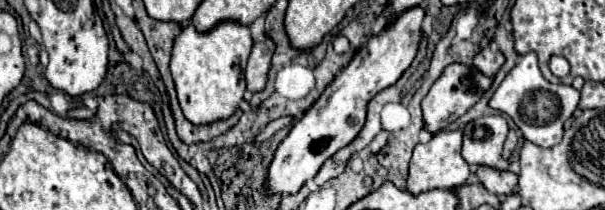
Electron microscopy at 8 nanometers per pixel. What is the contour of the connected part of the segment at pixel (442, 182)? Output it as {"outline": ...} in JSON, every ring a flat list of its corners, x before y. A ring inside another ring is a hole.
{"outline":[[457,128,457,130,443,130,435,134,427,144,417,144,409,164,407,190,411,194,419,194,433,188,451,190,455,186,465,184,473,172,471,172,471,166,461,156,461,142,463,142,463,132]]}

